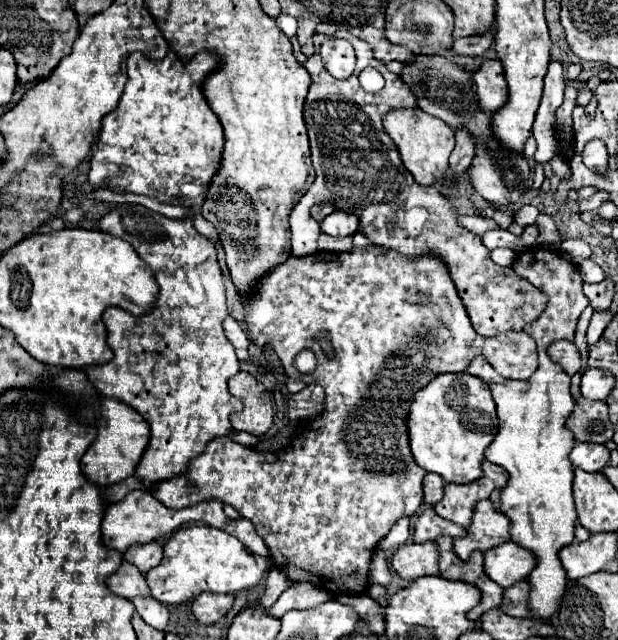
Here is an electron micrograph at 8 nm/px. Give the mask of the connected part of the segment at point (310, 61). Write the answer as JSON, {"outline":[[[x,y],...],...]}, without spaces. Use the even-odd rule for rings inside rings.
{"outline":[[[347,30],[335,32],[335,38],[347,38],[347,36],[357,54],[355,72],[347,80],[333,78],[327,72],[327,68],[323,66],[323,60],[319,54],[313,54],[305,62],[305,68],[311,76],[311,86],[309,86],[305,104],[303,104],[303,118],[305,118],[305,126],[307,126],[307,134],[309,134],[309,142],[311,142],[311,160],[313,160],[317,178],[311,184],[311,188],[307,190],[307,194],[301,198],[299,206],[311,208],[313,204],[331,202],[331,204],[335,204],[335,208],[345,210],[345,202],[351,202],[355,212],[357,212],[357,206],[365,206],[361,210],[361,232],[371,242],[385,246],[385,248],[399,250],[407,258],[417,258],[417,254],[435,254],[437,258],[443,258],[443,264],[447,266],[451,280],[455,282],[455,288],[459,290],[459,298],[461,298],[461,302],[467,310],[467,316],[471,318],[471,326],[477,334],[487,338],[487,336],[497,336],[497,334],[509,332],[509,330],[523,330],[525,324],[529,324],[541,316],[543,308],[547,306],[547,296],[541,290],[537,290],[535,286],[531,286],[527,280],[519,278],[513,272],[513,268],[501,268],[501,266],[493,264],[491,252],[483,246],[481,238],[457,224],[459,216],[455,214],[451,200],[441,196],[435,190],[435,186],[421,186],[413,180],[411,172],[403,166],[393,140],[383,130],[381,118],[387,110],[393,110],[393,108],[415,108],[417,100],[411,94],[409,86],[405,86],[397,74],[391,74],[383,62],[375,60],[367,42],[355,38]],[[367,66],[377,68],[381,72],[381,76],[385,78],[385,88],[375,94],[369,94],[359,86],[359,72]]]}

